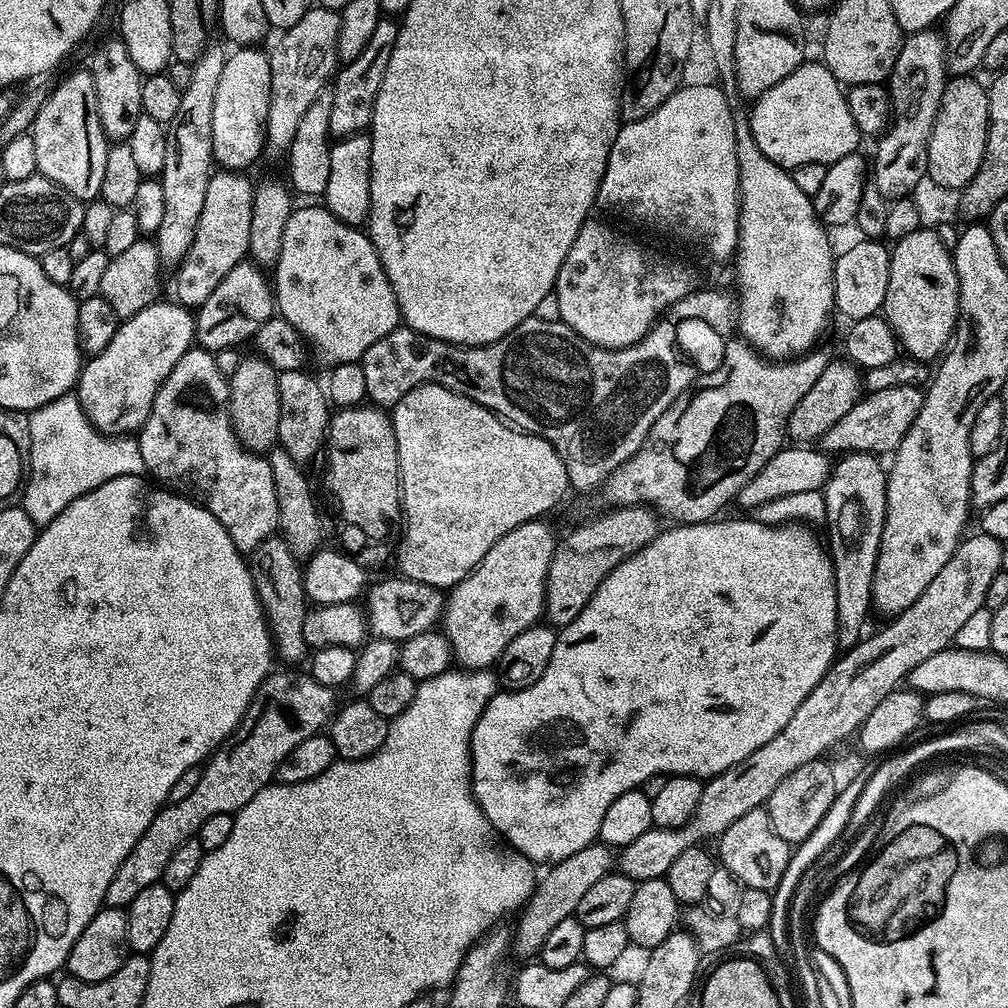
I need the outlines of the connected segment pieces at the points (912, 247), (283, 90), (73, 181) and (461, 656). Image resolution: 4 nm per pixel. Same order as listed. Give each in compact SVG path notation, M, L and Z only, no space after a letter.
M921 227L914 234L906 234L906 238L895 241L890 251L890 283L886 286L886 302L882 315L892 327L899 347L904 348L914 360L932 362L945 351L946 345L953 339L957 323L960 319L960 287L958 274L952 261L952 253L942 244L935 227Z
M313 6L294 26L279 33L280 41L270 48L270 106L264 123L263 155L276 160L287 157L294 142L294 133L320 92L329 87L338 68L336 39L340 29L340 14L334 8Z
M91 71L72 72L53 87L30 129L34 138L37 173L66 190L78 201L95 200L102 190L109 139L100 125L98 101Z
M543 519L531 520L498 538L498 542L486 550L486 558L447 593L442 635L448 640L455 663L461 669L491 669L502 650L506 650L522 630L532 627L544 616L544 587L558 543L544 523Z

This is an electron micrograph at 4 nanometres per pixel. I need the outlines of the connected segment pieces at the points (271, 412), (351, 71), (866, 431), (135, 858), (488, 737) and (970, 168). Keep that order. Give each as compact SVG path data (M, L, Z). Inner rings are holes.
M261 356L244 357L237 373L229 377L228 412L231 414L232 428L240 444L249 452L264 454L277 445L279 405L279 373Z
M382 18L378 26L374 26L374 34L370 34L366 50L362 50L358 58L347 61L335 73L330 84L330 90L334 94L334 106L330 106L329 137L354 136L371 129L374 102L378 98L378 90L382 90L382 78L386 78L386 66L390 66L390 54L394 50L394 42L402 39L402 33L396 23L395 19Z
M902 386L890 390L868 392L852 407L850 414L842 414L826 434L818 441L819 451L825 454L847 454L850 452L895 453L896 447L906 438L906 430L914 426L914 418L918 418L918 410L922 410L924 392L917 386Z
M279 670L269 672L268 677L260 683L239 726L225 738L223 744L208 757L203 765L198 778L198 786L194 786L190 798L171 801L160 809L154 822L150 822L150 826L146 826L146 834L142 834L142 838L138 838L134 850L130 850L130 854L126 854L118 874L114 874L114 879L110 881L110 887L107 888L104 895L107 907L127 909L128 904L134 902L134 898L138 898L138 894L142 894L142 890L146 890L146 886L161 883L164 879L166 862L170 862L170 854L174 854L174 850L178 850L178 846L182 846L182 842L199 837L202 822L214 818L214 814L235 814L239 808L246 806L246 802L250 802L250 798L254 798L254 794L258 794L258 790L273 783L282 758L286 758L286 754L290 754L290 750L294 750L294 746L298 746L298 742L306 742L306 738L317 735L329 723L334 712L334 707L332 708L333 689L316 682L315 678L307 671L284 671L288 672L279 672Z
M713 518L707 520L704 524L668 526L672 528L666 529L665 532L664 529L657 531L656 537L645 548L638 550L633 556L622 561L602 581L598 586L598 590L594 590L590 602L586 602L582 614L578 614L578 618L574 618L574 622L570 622L565 628L557 631L556 641L554 642L554 654L550 654L550 662L546 666L546 674L542 674L542 678L538 678L538 682L534 682L534 686L530 686L526 690L518 690L517 692L507 690L497 691L496 695L488 701L486 710L482 710L482 714L472 731L472 795L480 803L480 809L486 814L486 818L492 823L497 833L506 841L508 847L515 848L516 851L521 852L533 864L537 866L551 866L562 862L562 858L570 858L570 854L578 854L578 850L582 850L586 846L593 844L597 837L599 837L602 818L606 814L606 809L614 803L614 798L622 798L622 794L637 791L646 782L646 778L654 778L655 776L698 776L701 778L711 778L722 774L726 770L730 770L730 766L742 762L742 758L750 758L750 754L754 754L754 750L766 746L766 742L770 742L770 738L774 738L778 734L778 730L782 730L786 726L786 722L790 722L790 718L794 718L798 706L802 706L802 702L806 702L810 690L814 690L814 686L818 686L818 682L822 682L822 678L828 673L833 660L837 659L834 570L832 569L832 557L828 555L827 547L822 543L821 537L819 540L808 529L811 527L805 526L800 522L763 524L754 518L748 518L748 520L724 519Z
M956 74L945 83L938 118L930 130L928 143L928 174L930 179L944 187L963 190L978 174L986 154L988 137L988 89L972 74Z

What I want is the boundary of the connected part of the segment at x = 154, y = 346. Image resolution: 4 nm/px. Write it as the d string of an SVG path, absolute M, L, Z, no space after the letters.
M157 302L138 310L123 321L110 346L95 353L80 369L74 395L80 399L86 418L105 436L128 436L139 433L154 406L160 383L170 370L193 347L196 321L193 313L179 302Z

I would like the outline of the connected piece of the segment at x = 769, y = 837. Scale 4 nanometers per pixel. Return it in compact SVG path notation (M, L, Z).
M761 806L750 810L750 814L742 814L734 826L730 826L720 835L721 850L719 863L746 888L757 888L772 892L778 885L787 868L787 862L793 854L793 849L774 830L768 817L767 807Z

